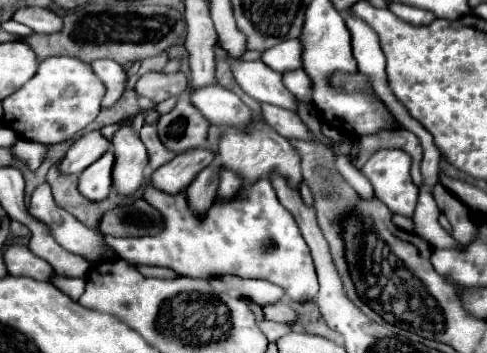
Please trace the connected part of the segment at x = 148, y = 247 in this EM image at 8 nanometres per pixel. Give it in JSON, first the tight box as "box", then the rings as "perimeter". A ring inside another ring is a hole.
{"box":[105,177,317,301],"perimeter":[[[267,177],[231,199],[215,199],[205,215],[197,215],[187,205],[185,191],[169,195],[149,185],[143,199],[161,213],[163,231],[153,237],[105,237],[107,245],[127,263],[169,267],[179,275],[207,281],[223,275],[265,279],[283,287],[293,301],[309,301],[317,295],[317,275],[309,247],[293,215],[277,201]]]}

